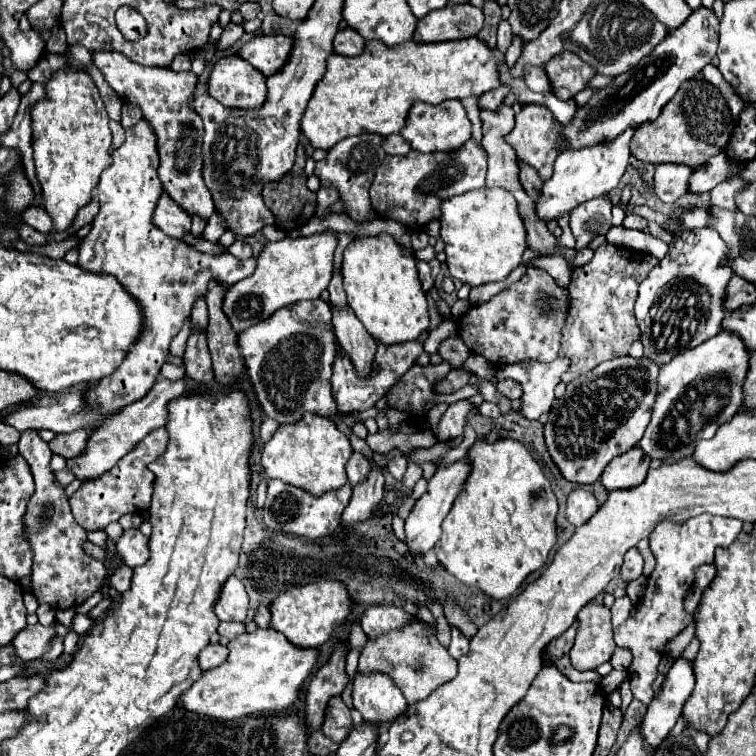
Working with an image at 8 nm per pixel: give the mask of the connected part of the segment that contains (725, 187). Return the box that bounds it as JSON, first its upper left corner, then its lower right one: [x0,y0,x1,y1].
[711,176,747,210]

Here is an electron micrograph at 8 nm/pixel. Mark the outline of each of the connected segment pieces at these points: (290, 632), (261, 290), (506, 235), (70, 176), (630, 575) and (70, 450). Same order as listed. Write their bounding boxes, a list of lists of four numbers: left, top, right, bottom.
[[269,580,351,648],[223,232,337,332],[439,188,527,286],[31,68,111,232],[621,548,643,580],[49,430,87,458]]

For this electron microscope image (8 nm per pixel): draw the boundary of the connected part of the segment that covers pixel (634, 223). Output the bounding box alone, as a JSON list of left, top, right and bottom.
[623,212,647,230]

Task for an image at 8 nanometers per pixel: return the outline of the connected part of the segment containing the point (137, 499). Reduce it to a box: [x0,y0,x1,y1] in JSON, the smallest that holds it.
[69,428,169,532]

